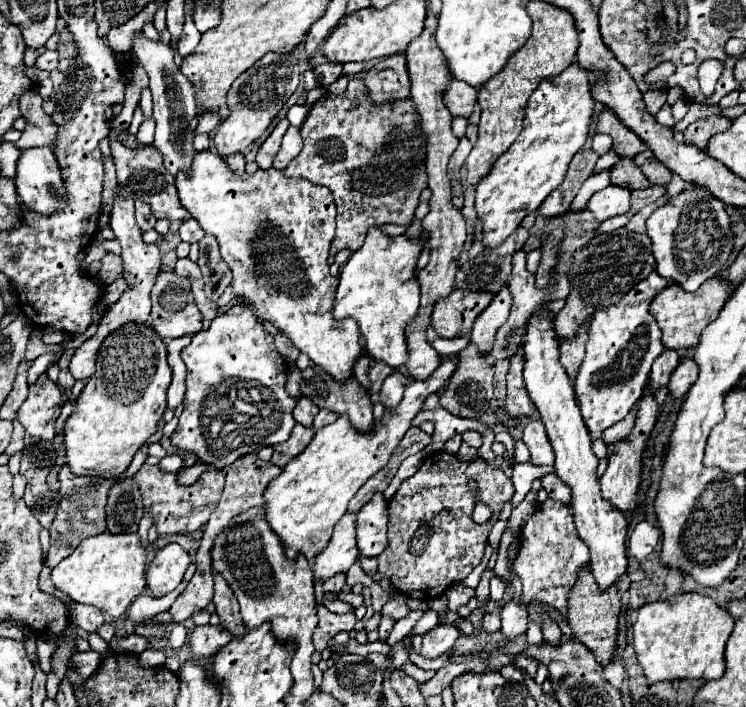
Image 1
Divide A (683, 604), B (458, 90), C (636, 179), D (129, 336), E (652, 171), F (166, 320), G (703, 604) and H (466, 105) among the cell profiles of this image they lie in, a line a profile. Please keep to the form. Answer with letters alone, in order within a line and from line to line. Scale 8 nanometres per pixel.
A G
B H
C
D
E
F

